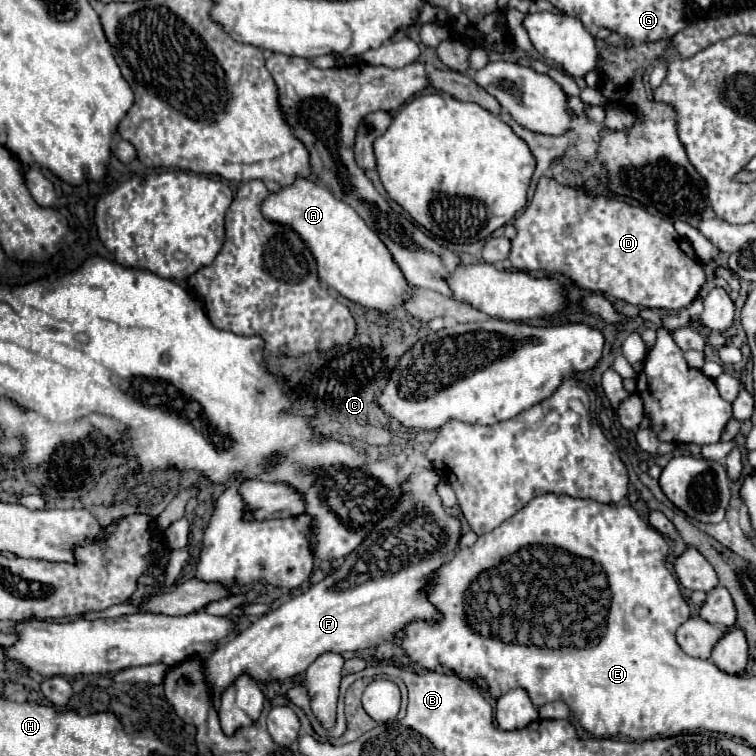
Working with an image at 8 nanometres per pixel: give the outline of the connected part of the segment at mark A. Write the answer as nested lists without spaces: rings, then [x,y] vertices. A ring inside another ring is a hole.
[[[297,179],[293,185],[283,187],[265,199],[263,215],[269,221],[285,223],[295,229],[317,259],[319,279],[349,301],[367,309],[377,309],[379,313],[391,313],[413,295],[413,287],[401,277],[401,269],[397,269],[393,255],[385,249],[377,233],[361,221],[355,209],[337,201],[325,185]]]

